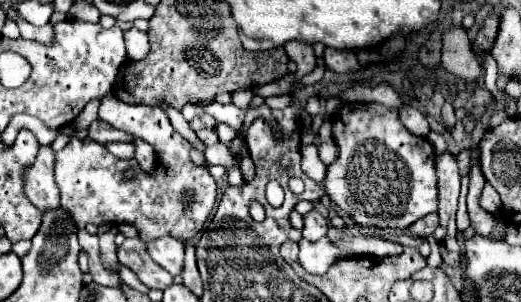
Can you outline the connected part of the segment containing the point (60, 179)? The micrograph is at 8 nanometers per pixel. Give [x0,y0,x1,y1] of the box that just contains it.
[56,96,216,242]

